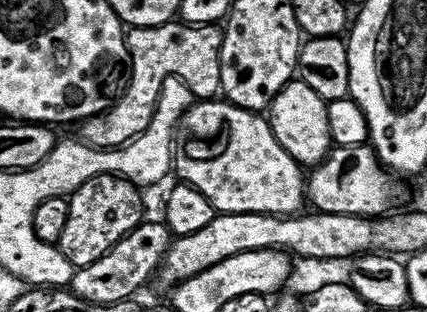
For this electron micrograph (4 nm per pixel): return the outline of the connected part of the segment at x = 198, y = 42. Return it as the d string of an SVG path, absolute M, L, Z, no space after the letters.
M167 20L153 26L136 26L125 31L128 52L132 58L129 89L105 114L85 119L77 127L77 137L87 145L101 150L124 146L145 133L154 114L157 100L163 93L166 78L179 78L198 100L210 100L221 91L220 44L222 26L191 24Z

